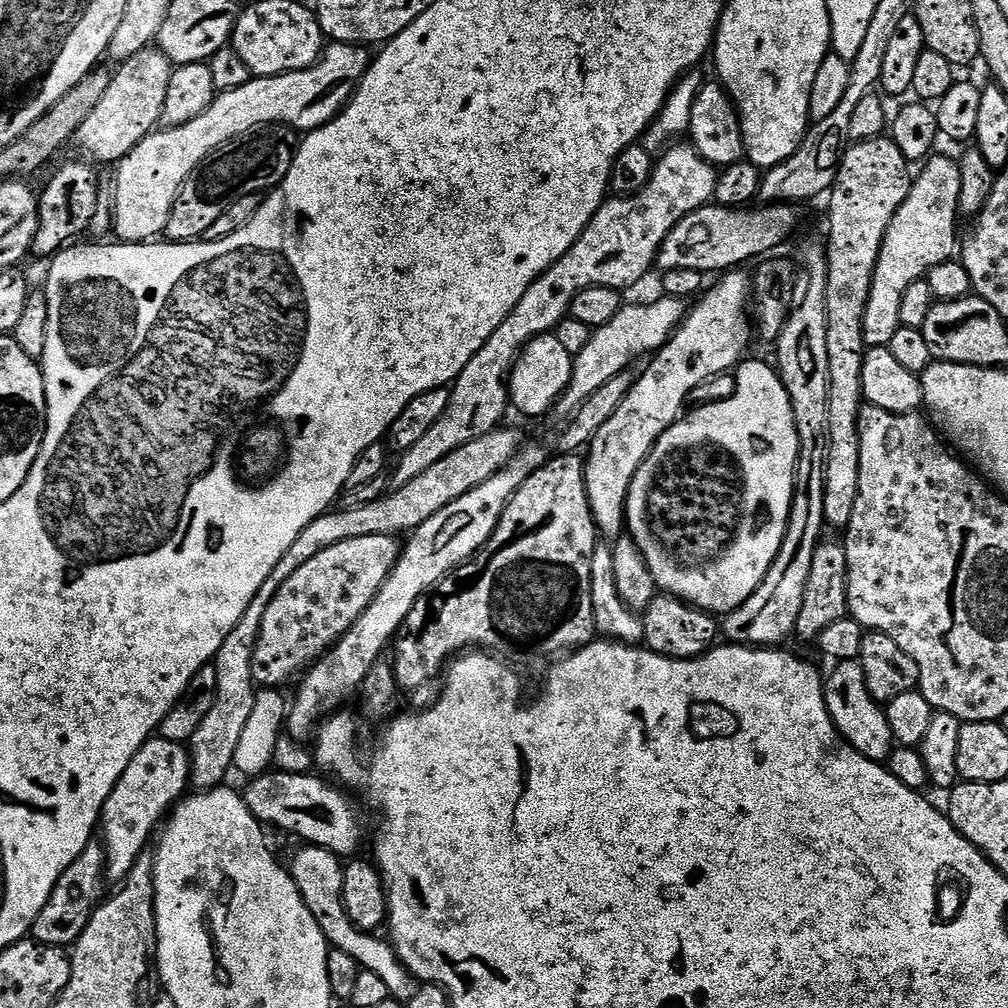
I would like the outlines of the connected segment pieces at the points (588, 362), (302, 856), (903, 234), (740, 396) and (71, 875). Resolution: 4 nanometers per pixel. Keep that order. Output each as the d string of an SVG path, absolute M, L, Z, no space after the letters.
M661 295L659 299L653 304L625 303L618 314L614 314L610 322L606 322L606 326L593 331L590 342L586 342L586 346L572 361L570 386L554 405L557 413L560 411L564 418L571 417L582 406L582 402L586 402L586 398L594 394L594 390L606 386L610 378L625 371L631 365L628 364L631 360L659 352L668 337L680 327L680 322L686 315L685 301L666 295Z
M304 844L292 856L290 871L310 914L314 914L314 922L322 930L329 945L336 948L344 956L349 956L363 971L378 974L382 982L386 982L389 997L397 1001L406 1002L414 998L418 981L411 976L404 963L396 956L396 949L387 939L379 940L379 935L363 932L354 922L350 922L350 914L346 914L342 882L344 881L344 864L341 857L330 850L318 847L317 844Z
M933 154L921 168L924 169L915 173L906 200L898 206L898 212L886 230L878 262L874 266L870 298L864 315L864 343L868 348L887 348L890 338L894 338L901 328L898 313L907 287L925 279L934 266L942 266L942 262L953 259L958 252L956 220L960 216L962 190L960 165L953 157L951 160L948 156Z
M748 358L735 369L736 393L725 400L716 400L713 404L704 404L692 413L681 415L675 424L670 425L658 438L658 442L650 450L650 454L638 466L634 478L628 487L628 497L624 507L626 532L631 543L640 545L640 552L650 566L650 574L654 574L654 582L661 593L683 600L693 608L701 608L709 614L727 614L735 608L740 608L758 590L758 586L766 578L774 558L784 541L788 529L788 519L792 509L792 495L796 485L796 459L800 453L798 430L794 422L794 410L790 402L790 394L786 390L779 371L760 360Z
M93 842L86 846L86 850L82 850L82 854L78 854L78 858L74 858L74 862L70 862L70 866L66 866L46 906L42 906L38 918L32 924L31 935L40 944L46 946L67 949L75 945L82 930L86 930L92 911L96 909L97 904L101 903L105 895L104 884L106 885L104 845L100 842Z

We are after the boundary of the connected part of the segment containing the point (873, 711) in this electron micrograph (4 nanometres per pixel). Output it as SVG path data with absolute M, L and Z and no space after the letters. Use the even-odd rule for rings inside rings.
M841 660L833 668L824 680L824 701L834 726L858 754L877 762L887 761L894 747L890 722L884 708L870 694L859 660Z

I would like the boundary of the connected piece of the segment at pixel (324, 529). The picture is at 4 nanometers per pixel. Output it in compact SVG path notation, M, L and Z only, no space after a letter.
M501 426L482 438L474 438L474 442L466 442L466 446L458 446L458 450L434 462L434 466L427 468L423 474L418 474L418 478L410 478L406 486L393 487L374 502L323 512L318 518L314 518L314 522L310 522L310 526L306 526L306 530L302 530L302 534L298 534L298 538L283 556L282 561L278 562L270 577L259 587L258 594L251 599L246 613L242 614L237 625L230 630L213 660L216 694L211 697L207 705L206 718L202 718L202 723L198 725L198 730L190 742L192 757L190 784L193 789L219 788L227 781L224 779L228 776L228 768L230 772L234 765L234 754L238 754L238 741L242 739L242 734L246 730L246 722L250 722L250 714L254 714L258 685L252 678L253 650L256 649L260 638L262 619L270 602L273 601L274 594L286 579L299 567L306 566L306 562L310 562L314 554L322 554L322 550L338 542L346 542L350 538L399 537L400 532L412 533L422 526L422 522L430 522L430 518L434 518L438 510L450 506L450 502L458 502L462 494L470 494L474 486L482 486L486 478L498 474L498 470L502 470L510 463L521 447L519 434L512 428Z

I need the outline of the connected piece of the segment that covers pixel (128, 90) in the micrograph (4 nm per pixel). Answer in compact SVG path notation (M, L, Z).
M145 50L123 61L117 67L120 69L115 69L106 94L102 94L102 102L94 106L90 118L86 118L86 122L82 122L82 126L76 131L75 143L77 145L80 143L89 152L87 153L89 157L97 156L98 159L105 160L108 164L115 165L123 160L126 154L130 154L130 150L134 150L134 146L138 146L138 142L142 142L145 136L151 134L160 124L162 106L166 102L166 90L170 86L173 67L172 61L166 59L164 53L159 50Z

